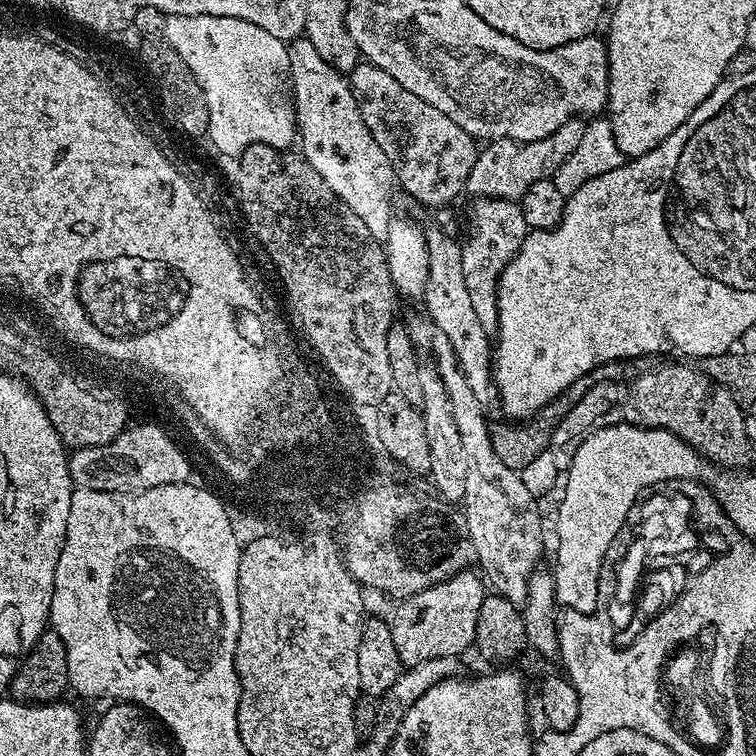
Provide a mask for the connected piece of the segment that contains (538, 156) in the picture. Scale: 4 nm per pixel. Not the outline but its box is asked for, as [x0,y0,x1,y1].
[466,118,585,201]

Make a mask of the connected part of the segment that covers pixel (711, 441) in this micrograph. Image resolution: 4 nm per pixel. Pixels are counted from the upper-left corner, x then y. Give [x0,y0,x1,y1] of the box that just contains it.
[623,362,750,470]

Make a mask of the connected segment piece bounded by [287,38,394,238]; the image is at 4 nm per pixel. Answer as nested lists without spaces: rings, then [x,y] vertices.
[[[305,38],[291,41],[287,45],[288,68],[292,72],[292,92],[296,95],[294,103],[294,119],[298,129],[298,144],[302,149],[302,155],[308,159],[310,166],[322,174],[326,186],[334,190],[334,194],[342,202],[366,222],[366,230],[378,238],[388,235],[388,227],[392,225],[394,213],[392,213],[392,184],[394,188],[394,175],[392,163],[382,154],[378,142],[370,134],[366,122],[356,105],[356,99],[352,93],[349,77],[339,72],[329,62],[324,61],[315,50],[312,42]]]

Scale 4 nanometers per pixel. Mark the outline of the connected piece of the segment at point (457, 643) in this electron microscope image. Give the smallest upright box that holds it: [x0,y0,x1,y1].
[390,572,486,665]

